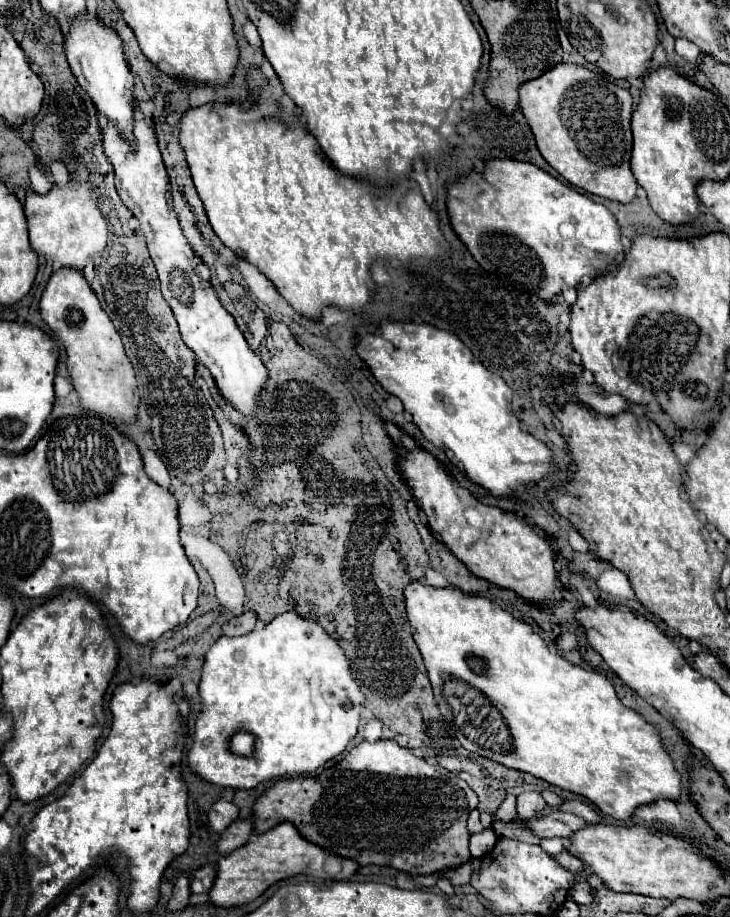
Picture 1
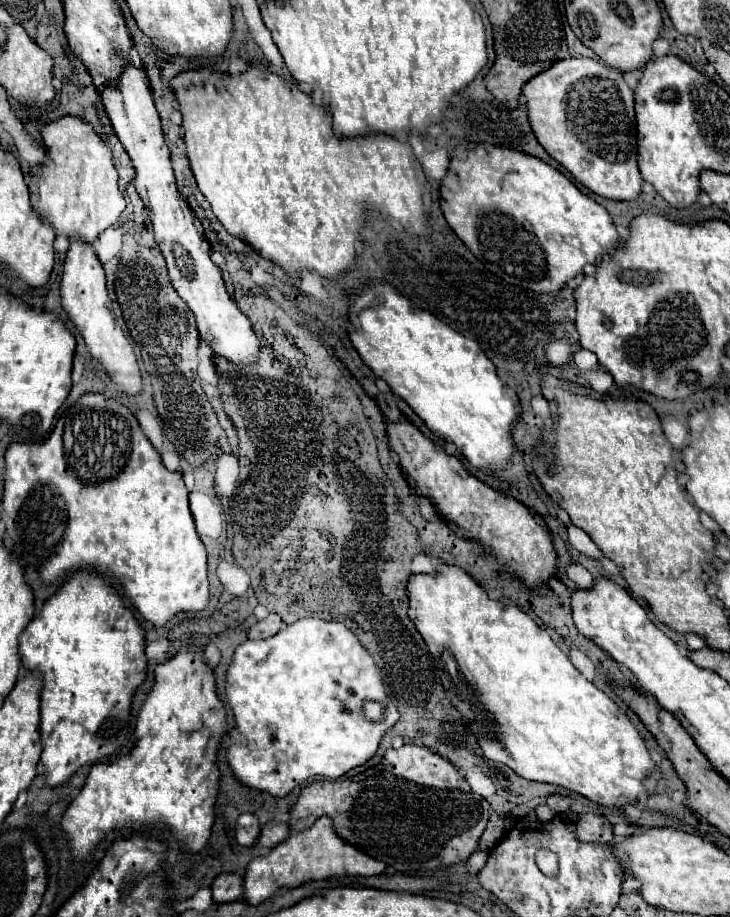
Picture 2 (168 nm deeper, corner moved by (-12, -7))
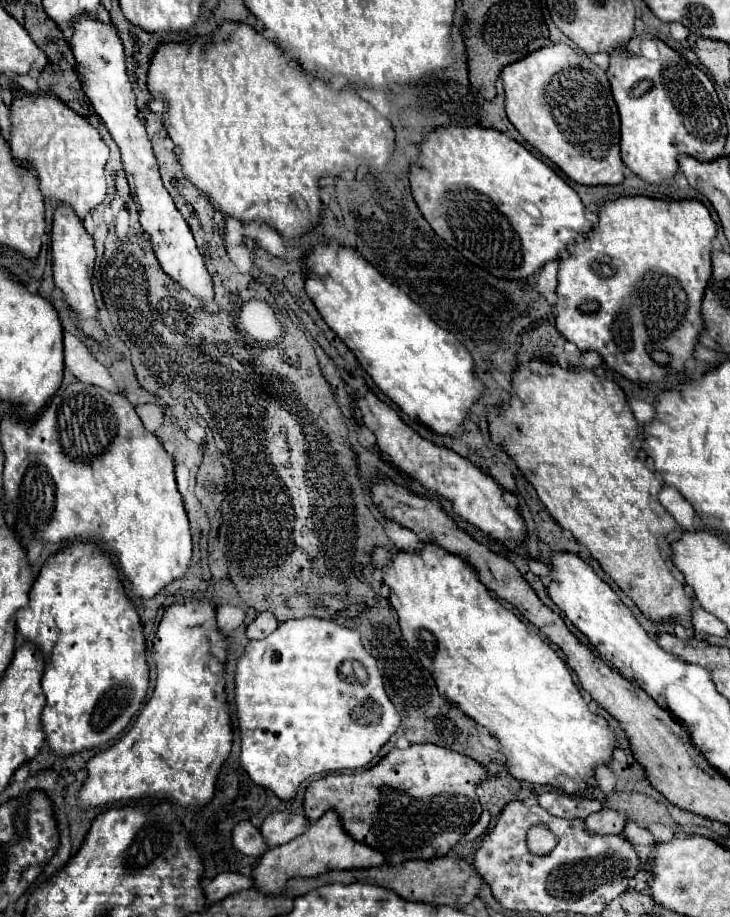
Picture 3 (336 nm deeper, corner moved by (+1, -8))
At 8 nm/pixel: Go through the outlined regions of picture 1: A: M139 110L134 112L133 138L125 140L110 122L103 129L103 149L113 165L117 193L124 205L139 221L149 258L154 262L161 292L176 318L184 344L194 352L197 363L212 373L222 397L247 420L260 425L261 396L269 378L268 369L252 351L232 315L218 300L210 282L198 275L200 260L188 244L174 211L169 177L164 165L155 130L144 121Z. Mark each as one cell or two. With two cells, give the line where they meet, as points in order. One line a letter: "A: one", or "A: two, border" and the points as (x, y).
A: one

